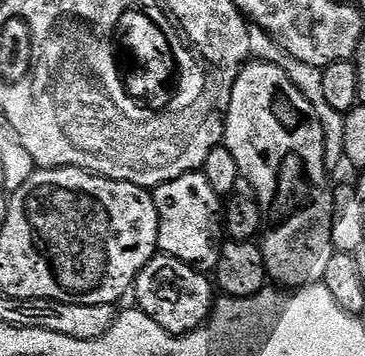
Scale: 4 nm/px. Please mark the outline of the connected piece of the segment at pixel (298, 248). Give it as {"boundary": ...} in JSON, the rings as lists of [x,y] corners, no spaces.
{"boundary":[[[254,60],[252,63],[246,64],[245,68],[241,70],[241,74],[235,79],[235,87],[231,91],[231,103],[225,113],[225,140],[223,144],[225,148],[231,151],[231,155],[235,155],[235,163],[239,163],[241,175],[246,176],[251,181],[256,193],[255,200],[263,210],[265,226],[260,234],[259,244],[268,280],[281,287],[300,287],[320,282],[323,271],[327,271],[327,263],[335,251],[333,247],[333,194],[331,184],[329,185],[329,178],[331,177],[326,170],[323,127],[319,123],[311,103],[307,103],[307,99],[303,99],[299,87],[295,87],[295,83],[291,83],[291,79],[287,79],[287,75],[279,67],[275,67],[266,61]]]}

